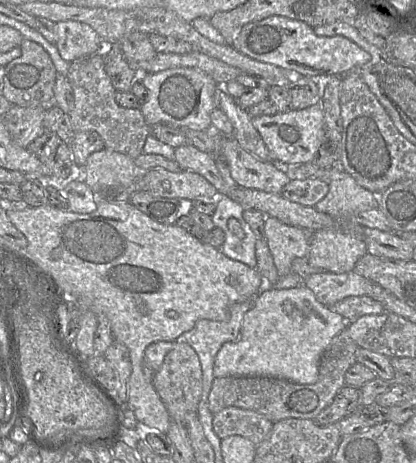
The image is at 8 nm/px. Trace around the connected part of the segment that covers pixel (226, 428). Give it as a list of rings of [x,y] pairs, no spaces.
[[[227,407],[213,416],[213,429],[222,440],[239,435],[258,446],[271,433],[274,423],[261,414],[237,407]]]

